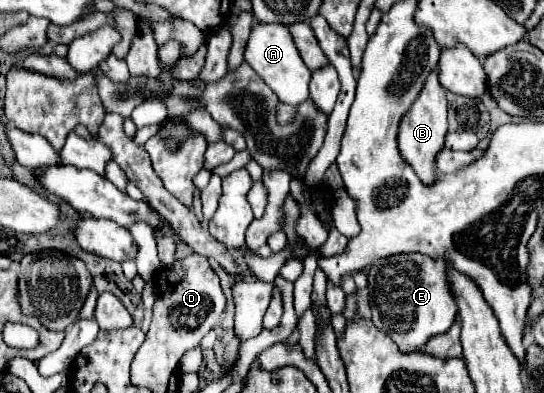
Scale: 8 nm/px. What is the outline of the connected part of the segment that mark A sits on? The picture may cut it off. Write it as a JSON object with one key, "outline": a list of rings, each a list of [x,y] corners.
{"outline":[[[259,23],[249,37],[247,49],[245,49],[245,61],[263,77],[263,81],[281,97],[283,103],[289,103],[297,107],[309,97],[309,79],[311,71],[303,65],[303,59],[299,57],[299,51],[295,49],[295,43],[291,41],[291,33],[279,23]]]}

